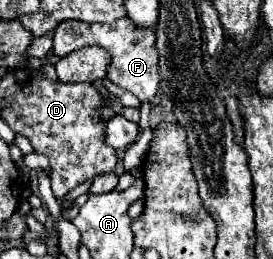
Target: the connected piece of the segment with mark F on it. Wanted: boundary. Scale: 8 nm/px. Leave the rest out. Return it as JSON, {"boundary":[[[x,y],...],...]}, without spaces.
{"boundary":[[[127,17],[115,21],[115,23],[85,23],[81,21],[65,21],[59,23],[55,29],[55,45],[53,53],[59,57],[65,57],[77,49],[89,47],[89,45],[99,45],[107,49],[113,55],[113,63],[109,65],[109,75],[107,79],[133,95],[139,97],[139,101],[151,99],[159,91],[159,53],[155,49],[155,29],[139,27]]]}

